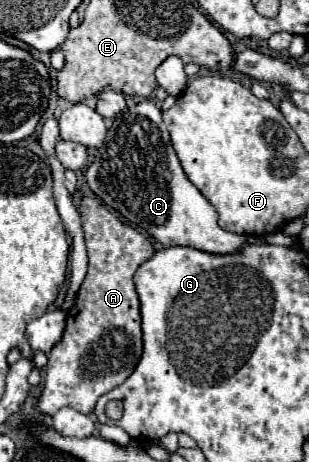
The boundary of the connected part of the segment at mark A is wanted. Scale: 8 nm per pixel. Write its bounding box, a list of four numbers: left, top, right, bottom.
[38,198,154,416]

